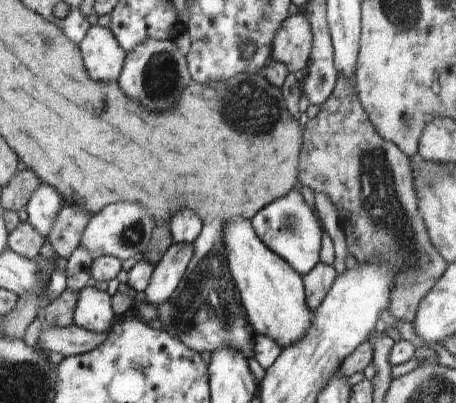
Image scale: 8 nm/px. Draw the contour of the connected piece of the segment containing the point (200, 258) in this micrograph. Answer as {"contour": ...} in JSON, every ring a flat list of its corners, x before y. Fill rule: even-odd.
{"contour":[[213,218,203,224,198,238,193,242,193,255,180,284,170,299,156,307,158,319,162,329,178,337,196,352,206,350,212,353,222,347,241,350,249,362,255,381,259,383,264,378,265,370,254,358,253,350,250,350,249,342,253,333,246,330,248,320,242,316,240,305,236,303,237,286,229,269,223,226,221,218]]}

